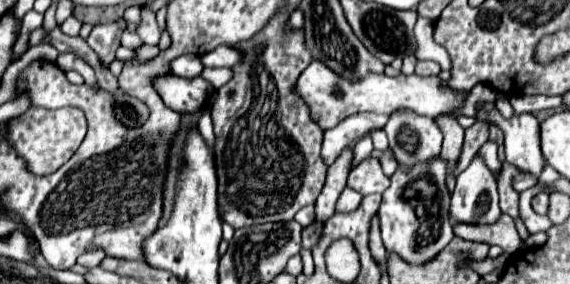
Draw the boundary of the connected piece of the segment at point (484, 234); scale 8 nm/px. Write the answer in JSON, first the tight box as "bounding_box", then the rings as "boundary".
{"bounding_box":[453,215,525,255],"boundary":[[[501,215],[501,219],[497,223],[493,223],[493,227],[461,225],[461,227],[453,227],[453,231],[457,237],[467,239],[467,241],[499,245],[509,255],[515,255],[517,251],[525,249],[525,241],[519,237],[519,233],[515,229],[515,221],[509,215]]]}

